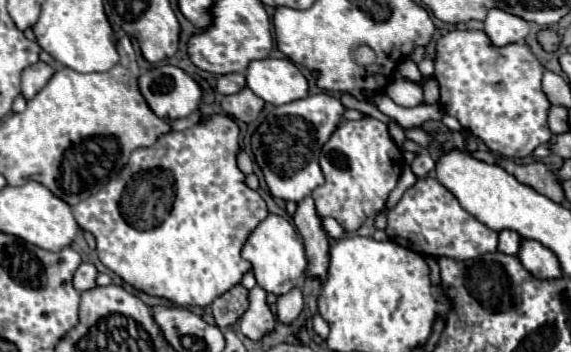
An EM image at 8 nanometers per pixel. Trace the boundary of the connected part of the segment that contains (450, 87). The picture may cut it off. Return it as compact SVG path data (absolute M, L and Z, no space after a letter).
M453 30L435 42L435 80L439 82L439 106L445 114L459 120L459 124L485 142L485 146L507 158L529 158L533 150L553 138L547 126L547 112L551 102L541 90L543 66L527 44L509 44L497 48L489 36L479 30Z

